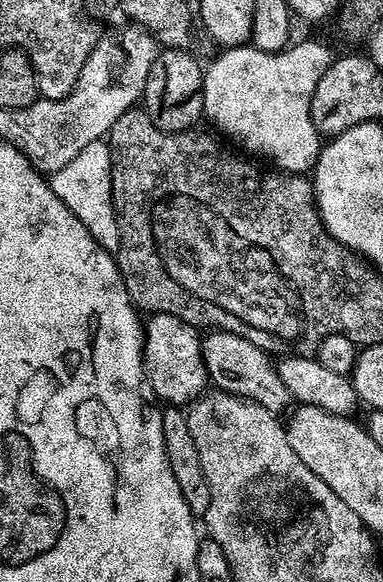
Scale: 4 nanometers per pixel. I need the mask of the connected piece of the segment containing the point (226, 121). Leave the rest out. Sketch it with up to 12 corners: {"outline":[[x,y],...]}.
{"outline":[[223,48],[202,112],[275,170],[313,170],[332,52]]}

